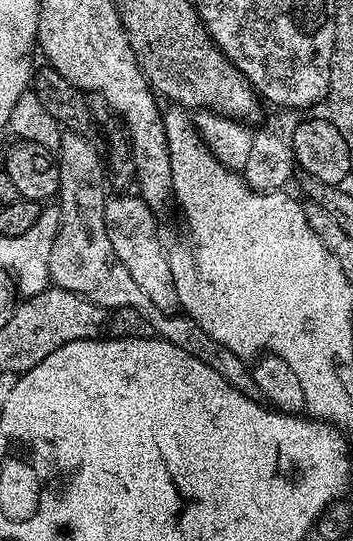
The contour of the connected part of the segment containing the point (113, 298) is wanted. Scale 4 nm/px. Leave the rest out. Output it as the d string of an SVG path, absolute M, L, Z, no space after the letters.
M62 133L61 148L59 151L59 207L61 209L61 227L55 236L51 248L51 260L49 261L49 280L52 285L63 288L67 292L75 292L87 300L91 300L96 306L105 307L112 312L117 309L131 308L137 310L142 319L149 321L149 326L154 335L164 338L166 342L175 344L175 348L183 348L183 352L191 352L207 368L215 368L231 388L243 392L248 398L260 399L259 388L255 388L255 380L250 363L244 358L235 356L231 348L223 348L219 340L207 336L195 320L191 320L188 314L177 312L170 316L166 311L155 308L151 300L131 280L131 272L123 268L123 260L115 256L115 248L111 248L111 236L107 236L107 224L105 223L105 182L107 186L107 166L103 161L103 154L89 143L90 139L84 134Z

